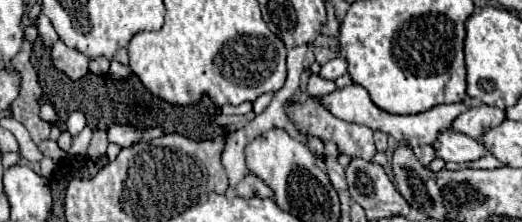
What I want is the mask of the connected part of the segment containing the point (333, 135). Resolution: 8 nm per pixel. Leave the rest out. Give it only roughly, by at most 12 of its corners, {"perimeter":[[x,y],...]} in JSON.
{"perimeter":[[320,97],[286,105],[298,131],[348,157],[376,155],[372,129],[334,117]]}

